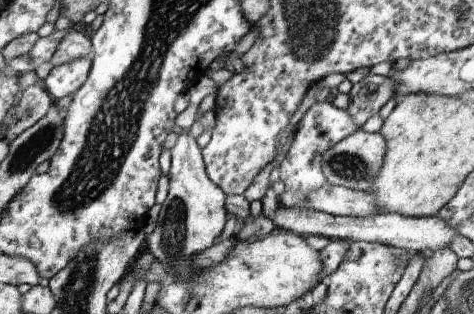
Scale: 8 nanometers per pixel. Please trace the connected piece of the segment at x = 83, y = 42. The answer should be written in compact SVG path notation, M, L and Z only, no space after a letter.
M76 27L75 30L72 30L65 38L60 40L50 62L53 66L57 66L91 56L92 42L89 33L86 29Z

